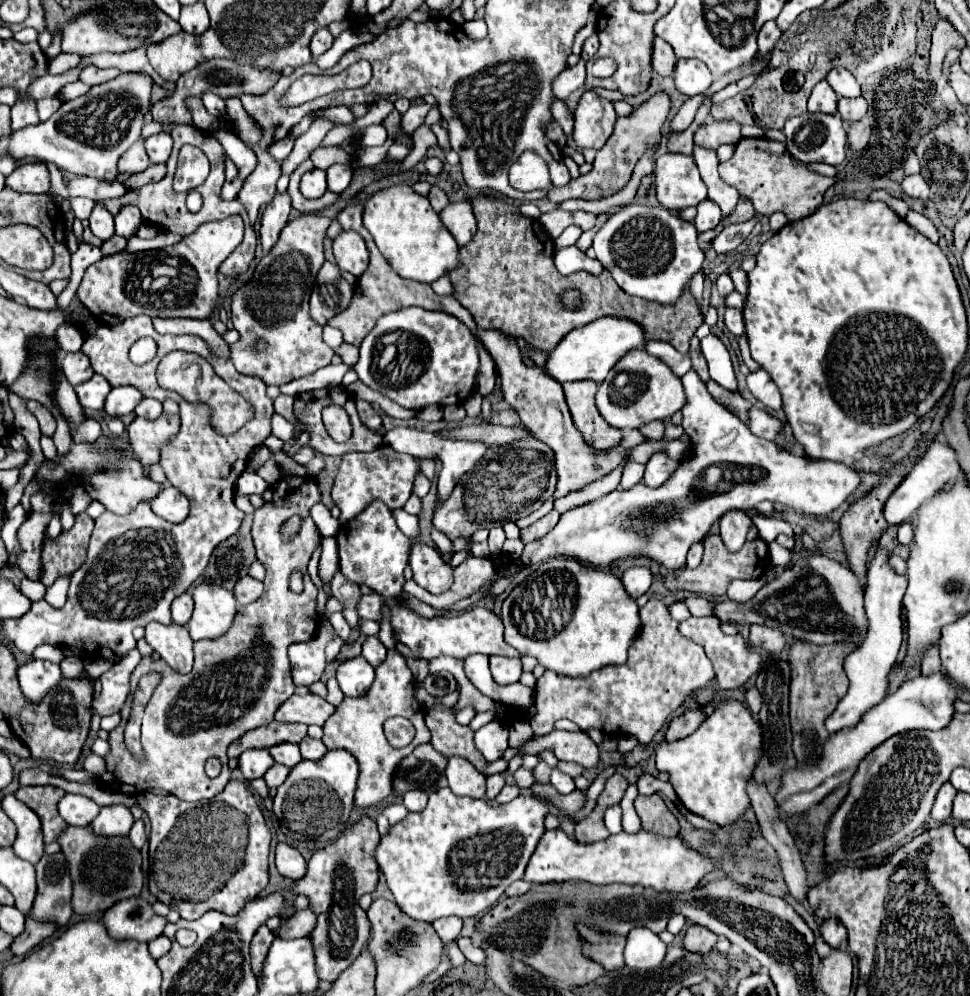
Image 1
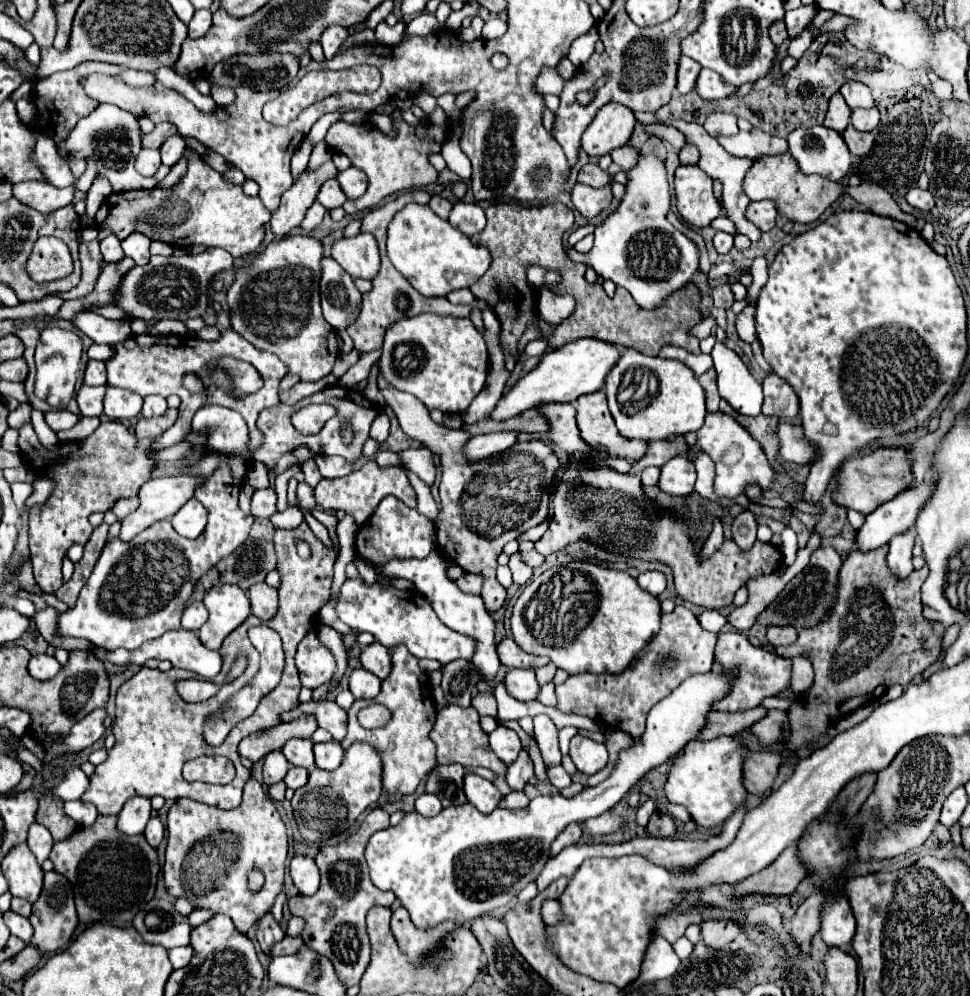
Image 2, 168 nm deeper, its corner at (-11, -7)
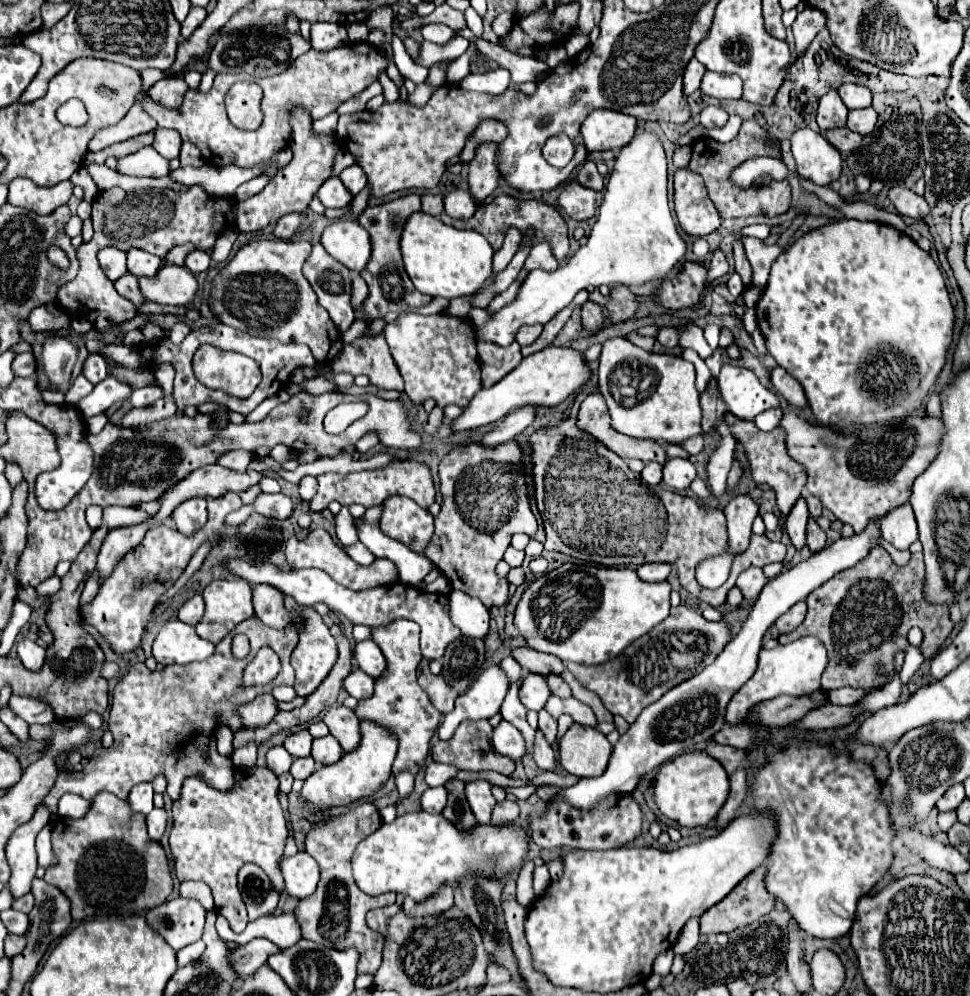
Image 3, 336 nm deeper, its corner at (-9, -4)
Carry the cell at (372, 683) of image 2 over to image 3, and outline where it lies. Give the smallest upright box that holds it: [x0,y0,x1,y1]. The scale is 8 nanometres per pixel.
[343,670,375,700]

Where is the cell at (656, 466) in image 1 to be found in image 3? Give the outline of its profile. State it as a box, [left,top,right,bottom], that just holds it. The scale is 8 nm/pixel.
[663,458,695,492]

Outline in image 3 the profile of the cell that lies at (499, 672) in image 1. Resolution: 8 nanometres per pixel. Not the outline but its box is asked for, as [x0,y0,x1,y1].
[519,674,551,712]

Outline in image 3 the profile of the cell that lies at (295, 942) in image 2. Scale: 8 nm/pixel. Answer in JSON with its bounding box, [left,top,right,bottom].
[231,938,277,976]

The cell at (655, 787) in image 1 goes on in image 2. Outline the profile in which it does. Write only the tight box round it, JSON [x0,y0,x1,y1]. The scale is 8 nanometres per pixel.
[637,799,657,829]

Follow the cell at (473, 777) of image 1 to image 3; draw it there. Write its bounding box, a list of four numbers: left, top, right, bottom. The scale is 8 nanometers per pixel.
[465,780,495,824]

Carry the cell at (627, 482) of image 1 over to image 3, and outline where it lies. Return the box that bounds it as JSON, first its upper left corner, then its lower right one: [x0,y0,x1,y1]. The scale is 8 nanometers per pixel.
[641,462,661,486]

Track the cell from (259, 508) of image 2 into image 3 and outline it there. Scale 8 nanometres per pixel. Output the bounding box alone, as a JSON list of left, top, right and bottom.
[247,494,293,520]

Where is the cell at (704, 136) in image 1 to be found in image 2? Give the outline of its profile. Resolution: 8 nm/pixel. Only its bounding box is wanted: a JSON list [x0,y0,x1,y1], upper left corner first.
[705,113,737,137]

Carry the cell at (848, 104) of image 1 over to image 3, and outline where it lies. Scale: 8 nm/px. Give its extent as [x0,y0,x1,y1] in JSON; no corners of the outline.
[847,108,877,137]

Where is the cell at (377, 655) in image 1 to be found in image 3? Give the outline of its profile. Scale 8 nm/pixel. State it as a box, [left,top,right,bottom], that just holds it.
[355,638,387,678]

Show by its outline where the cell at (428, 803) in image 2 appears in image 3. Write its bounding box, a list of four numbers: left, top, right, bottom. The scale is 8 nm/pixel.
[421,786,447,812]

